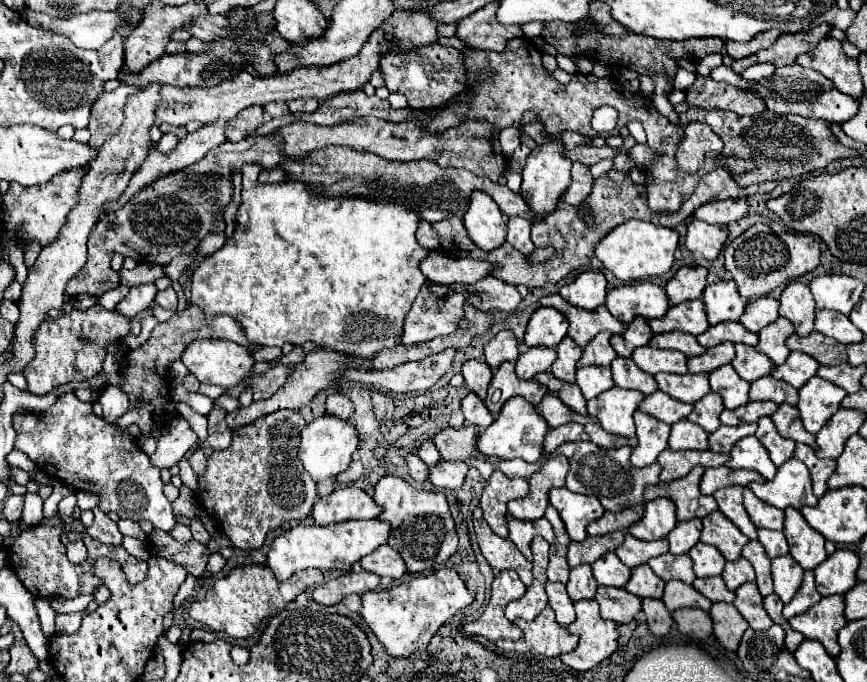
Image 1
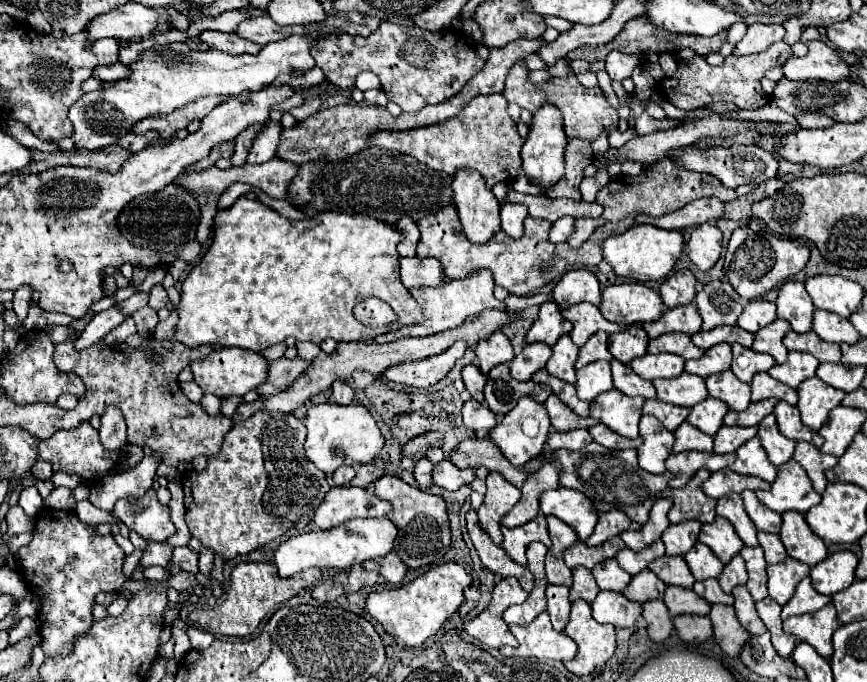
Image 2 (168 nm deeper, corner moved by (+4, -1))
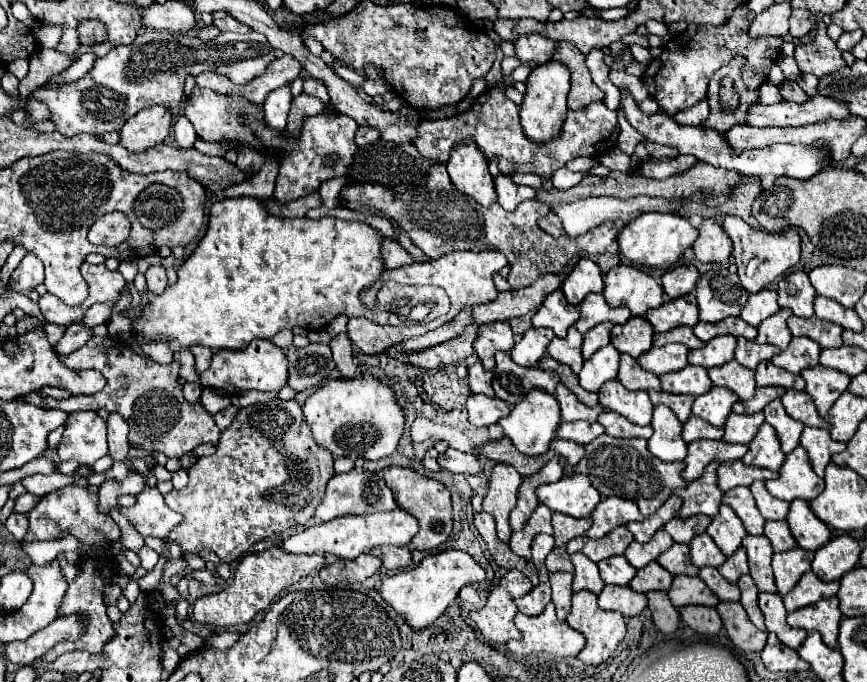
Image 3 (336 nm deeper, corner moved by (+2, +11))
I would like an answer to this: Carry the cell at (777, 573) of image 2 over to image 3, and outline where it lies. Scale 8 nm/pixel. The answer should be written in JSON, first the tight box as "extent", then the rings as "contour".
{"extent":[772,548,814,596],"contour":[[[802,548],[774,554],[772,568],[774,568],[774,578],[776,578],[780,596],[790,592],[794,588],[794,584],[802,578],[802,574],[806,574],[810,570],[812,556],[814,556],[814,552],[808,552]]]}

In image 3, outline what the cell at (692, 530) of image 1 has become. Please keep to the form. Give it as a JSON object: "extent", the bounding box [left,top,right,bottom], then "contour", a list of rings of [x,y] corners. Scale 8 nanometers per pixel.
{"extent":[664,514,712,544],"contour":[[[702,514],[686,518],[686,520],[672,518],[670,522],[664,524],[664,530],[674,538],[674,542],[686,542],[688,544],[694,536],[706,532],[710,522],[712,522],[712,518],[710,516],[702,516]]]}

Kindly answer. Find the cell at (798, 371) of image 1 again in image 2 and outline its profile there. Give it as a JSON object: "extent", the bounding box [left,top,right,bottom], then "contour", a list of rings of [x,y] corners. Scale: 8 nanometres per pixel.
{"extent":[768,352,820,388],"contour":[[[788,352],[788,360],[784,364],[772,366],[772,370],[768,370],[768,374],[772,378],[788,384],[790,388],[798,388],[800,382],[804,382],[806,378],[812,378],[816,374],[818,364],[820,362],[808,352]]]}

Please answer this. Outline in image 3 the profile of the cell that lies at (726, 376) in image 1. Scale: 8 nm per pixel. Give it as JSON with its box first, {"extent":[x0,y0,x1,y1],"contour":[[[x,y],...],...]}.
{"extent":[708,360,756,400],"contour":[[[736,360],[726,362],[724,366],[716,366],[714,370],[708,370],[710,380],[714,386],[724,386],[740,396],[740,400],[750,400],[756,390],[754,372],[740,366]]]}

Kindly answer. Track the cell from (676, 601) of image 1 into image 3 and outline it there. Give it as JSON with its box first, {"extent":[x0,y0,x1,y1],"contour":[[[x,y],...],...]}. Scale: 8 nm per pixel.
{"extent":[668,576,720,608],"contour":[[[674,576],[674,582],[668,594],[676,608],[690,606],[690,604],[716,606],[720,602],[716,594],[698,576]]]}

